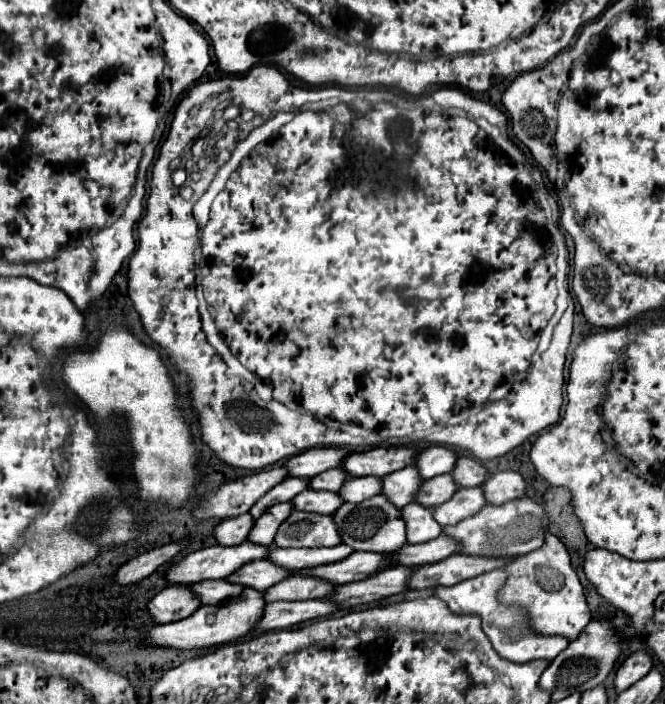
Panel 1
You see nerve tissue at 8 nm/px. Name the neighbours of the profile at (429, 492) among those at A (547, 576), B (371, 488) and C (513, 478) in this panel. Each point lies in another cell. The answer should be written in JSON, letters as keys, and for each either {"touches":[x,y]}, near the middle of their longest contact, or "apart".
{"A":"apart","B":"apart","C":"apart"}

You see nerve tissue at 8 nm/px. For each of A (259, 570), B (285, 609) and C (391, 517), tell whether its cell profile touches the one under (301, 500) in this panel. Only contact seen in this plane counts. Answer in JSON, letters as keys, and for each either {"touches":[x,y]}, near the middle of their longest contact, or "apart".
{"A":"apart","B":"apart","C":{"touches":[337,507]}}

